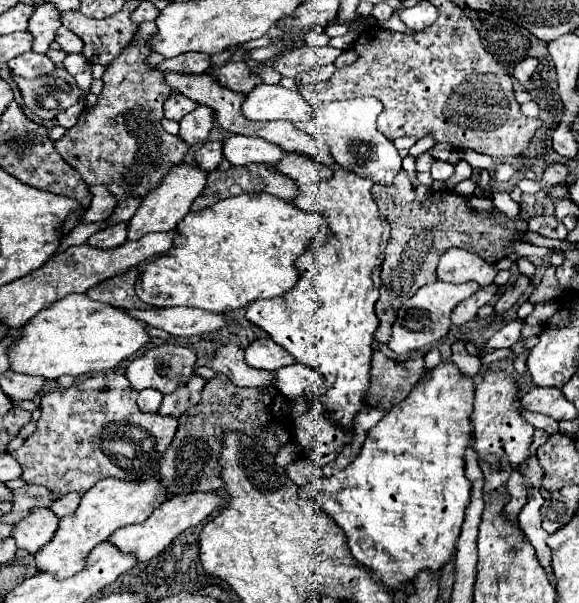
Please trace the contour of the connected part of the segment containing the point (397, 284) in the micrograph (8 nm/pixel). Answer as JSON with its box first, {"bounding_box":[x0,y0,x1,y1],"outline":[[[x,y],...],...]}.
{"bounding_box":[372,172,528,344],"outline":[[[400,172],[400,176],[396,176],[392,186],[374,184],[372,194],[374,194],[374,202],[378,204],[380,216],[392,228],[388,246],[384,252],[384,260],[382,260],[380,298],[374,306],[376,316],[380,320],[374,338],[380,344],[390,342],[392,324],[396,322],[396,314],[398,314],[400,306],[404,304],[404,300],[412,298],[418,292],[418,288],[438,280],[436,266],[438,266],[440,256],[448,248],[464,248],[464,250],[478,254],[486,262],[496,264],[498,260],[502,260],[514,252],[510,248],[510,242],[522,240],[520,234],[524,234],[528,230],[528,222],[522,216],[506,218],[500,210],[496,210],[494,216],[478,214],[466,206],[464,196],[460,196],[452,190],[430,192],[430,196],[426,200],[420,200],[404,172]]]}

